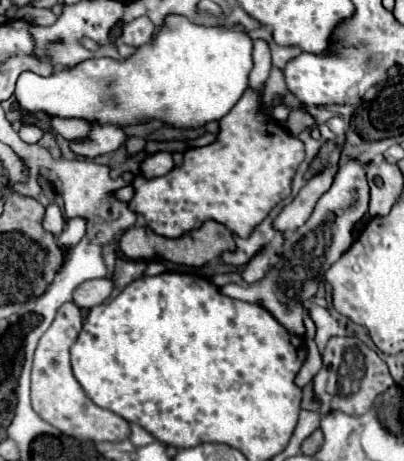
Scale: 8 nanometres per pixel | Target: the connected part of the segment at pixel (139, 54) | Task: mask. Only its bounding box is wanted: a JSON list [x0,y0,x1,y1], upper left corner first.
[16,16,252,128]

